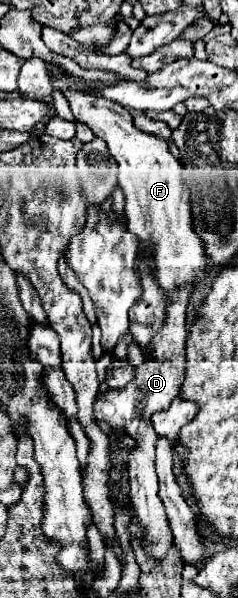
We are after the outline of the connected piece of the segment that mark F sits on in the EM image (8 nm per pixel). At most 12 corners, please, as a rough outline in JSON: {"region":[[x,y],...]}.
{"region":[[51,76],[119,164],[127,230],[167,296],[205,278],[169,144]]}

